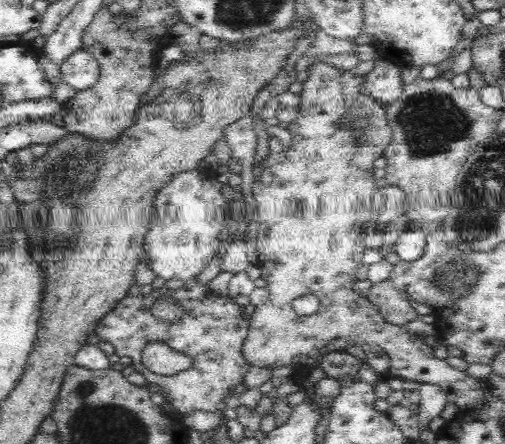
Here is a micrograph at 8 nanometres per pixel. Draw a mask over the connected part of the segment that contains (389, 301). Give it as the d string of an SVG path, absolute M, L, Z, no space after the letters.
M390 280L373 284L366 297L392 324L403 326L420 316Z

